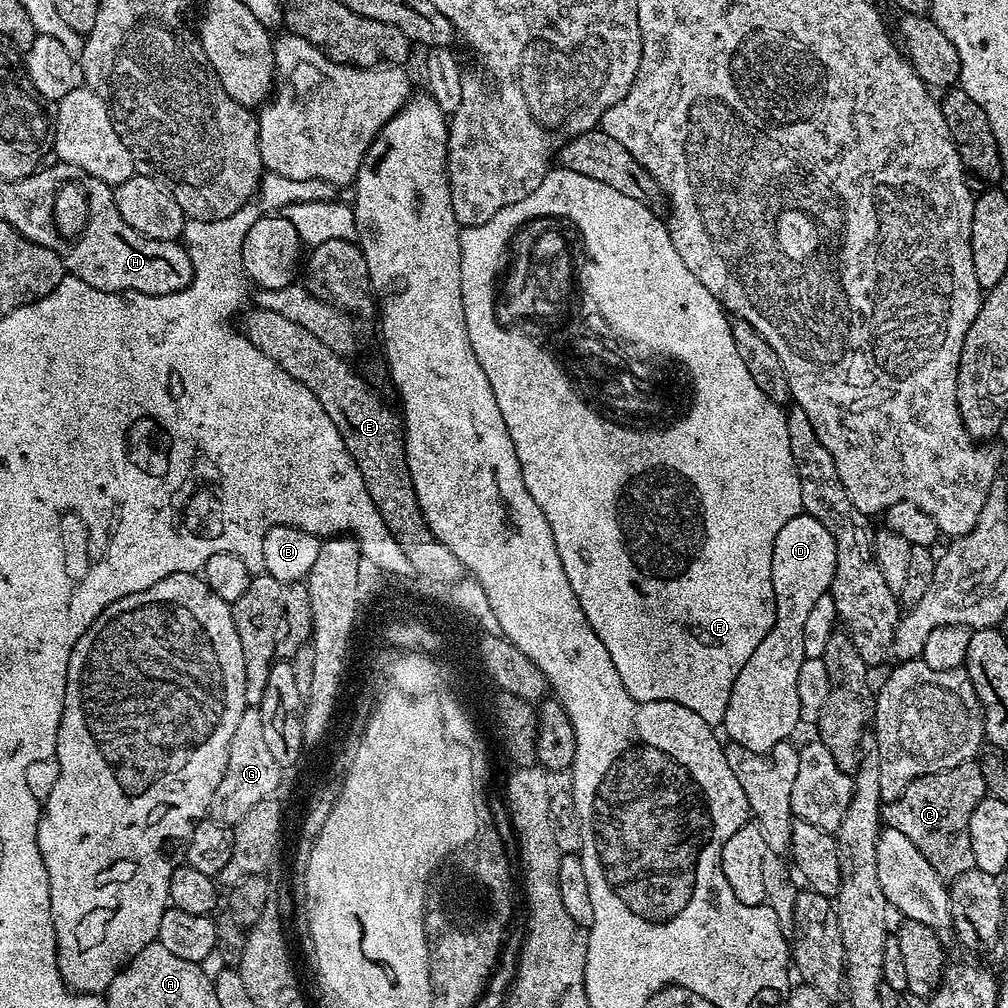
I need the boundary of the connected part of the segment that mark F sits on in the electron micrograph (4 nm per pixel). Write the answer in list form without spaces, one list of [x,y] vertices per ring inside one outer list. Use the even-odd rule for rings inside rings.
[[[561,166],[553,167],[542,178],[538,190],[526,194],[522,202],[514,202],[490,222],[482,222],[482,226],[463,229],[460,233],[460,306],[462,319],[466,322],[468,345],[474,350],[476,366],[490,378],[492,400],[498,402],[500,422],[506,426],[508,439],[514,442],[518,470],[522,474],[524,488],[530,490],[532,503],[538,505],[540,512],[546,514],[548,534],[554,538],[556,558],[562,564],[564,576],[570,580],[570,590],[574,599],[580,603],[580,614],[586,618],[589,629],[602,642],[604,655],[610,658],[612,670],[618,674],[620,687],[626,690],[630,698],[642,704],[680,704],[684,711],[698,714],[702,722],[710,726],[723,725],[727,702],[730,700],[731,687],[734,686],[742,666],[748,662],[755,647],[762,642],[771,627],[774,626],[775,596],[771,588],[771,552],[775,535],[786,522],[802,512],[800,507],[800,483],[794,466],[794,458],[790,454],[790,442],[786,430],[786,412],[776,404],[758,386],[754,386],[754,378],[746,371],[742,358],[738,358],[738,350],[734,350],[732,325],[725,309],[686,270],[686,262],[678,258],[678,250],[674,250],[672,239],[668,237],[667,227],[656,221],[657,213],[648,205],[634,198],[620,194],[603,182],[586,178],[583,174]],[[544,214],[544,236],[548,234],[564,234],[564,258],[568,268],[582,268],[580,280],[568,280],[568,290],[562,302],[552,304],[550,296],[544,300],[544,310],[538,306],[516,306],[516,312],[530,314],[492,314],[491,291],[492,276],[500,260],[504,240],[512,240],[512,230],[524,218],[542,220]],[[578,334],[584,338],[602,336],[616,338],[624,336],[642,352],[661,352],[680,357],[684,364],[678,366],[668,394],[660,394],[660,400],[650,400],[636,384],[630,384],[622,394],[612,394],[604,386],[600,392],[588,398],[586,390],[574,390],[566,381],[566,364],[574,362],[574,350],[578,348]]]

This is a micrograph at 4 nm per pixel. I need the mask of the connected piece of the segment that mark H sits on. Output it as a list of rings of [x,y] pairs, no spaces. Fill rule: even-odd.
[[[84,176],[78,196],[84,198],[84,208],[86,213],[88,212],[88,217],[84,220],[84,228],[82,220],[82,227],[76,238],[64,239],[62,243],[58,244],[56,251],[71,275],[103,292],[141,292],[151,296],[161,296],[171,292],[180,292],[186,286],[190,286],[192,263],[190,254],[183,243],[175,240],[146,238],[142,234],[138,234],[138,230],[126,226],[122,214],[118,214],[118,206],[114,202],[112,188],[98,178]]]

